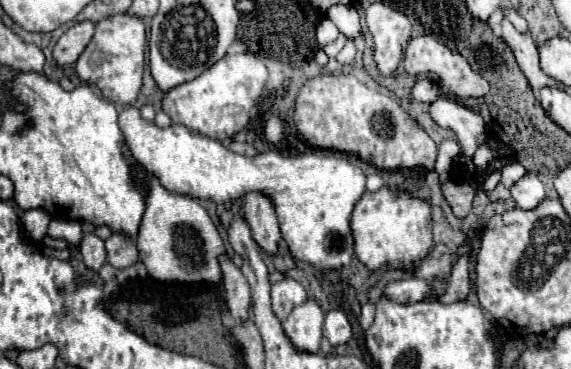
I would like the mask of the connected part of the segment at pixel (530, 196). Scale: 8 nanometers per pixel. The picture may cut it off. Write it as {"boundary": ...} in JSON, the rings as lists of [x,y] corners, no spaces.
{"boundary":[[[528,173],[512,187],[512,197],[516,201],[516,207],[530,211],[532,207],[538,207],[546,199],[546,193],[544,193],[544,185],[538,179],[538,175]]]}

